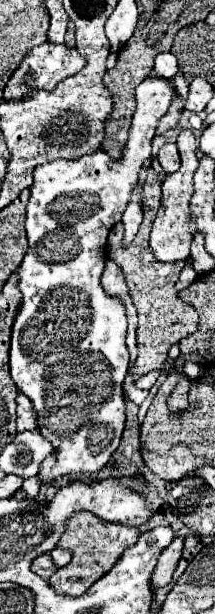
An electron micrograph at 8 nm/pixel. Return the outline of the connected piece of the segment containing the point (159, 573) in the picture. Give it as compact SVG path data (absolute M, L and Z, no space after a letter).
M177 537L173 539L173 543L161 553L159 563L151 575L151 583L153 587L165 587L167 583L171 583L171 577L177 569L177 563L181 559L181 551L183 551L183 541L185 537Z

